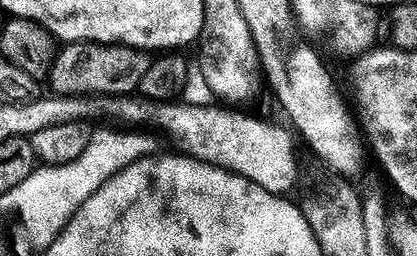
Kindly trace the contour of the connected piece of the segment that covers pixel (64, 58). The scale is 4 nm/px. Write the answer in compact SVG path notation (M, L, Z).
M93 40L66 43L49 67L47 83L59 96L124 96L137 92L139 78L147 71L150 53L125 44L96 44Z

